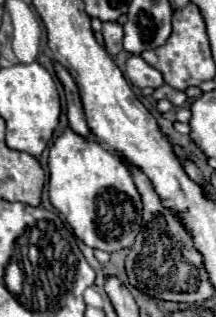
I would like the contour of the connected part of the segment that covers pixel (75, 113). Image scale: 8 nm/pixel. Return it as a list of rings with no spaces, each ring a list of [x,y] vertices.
[[[54,62],[54,70],[56,70],[56,76],[60,78],[60,82],[62,82],[62,86],[64,86],[70,128],[72,128],[78,136],[82,136],[84,140],[88,140],[88,142],[96,140],[94,132],[90,130],[90,126],[88,126],[88,122],[86,122],[84,108],[82,108],[82,102],[80,102],[80,94],[78,94],[78,86],[76,86],[74,78],[72,78],[70,72],[68,72],[64,66],[60,66],[58,62]]]

